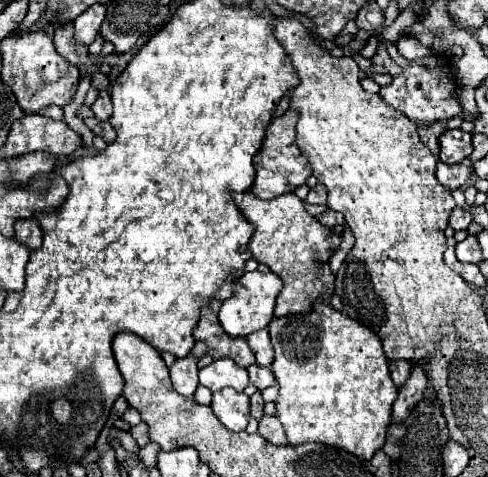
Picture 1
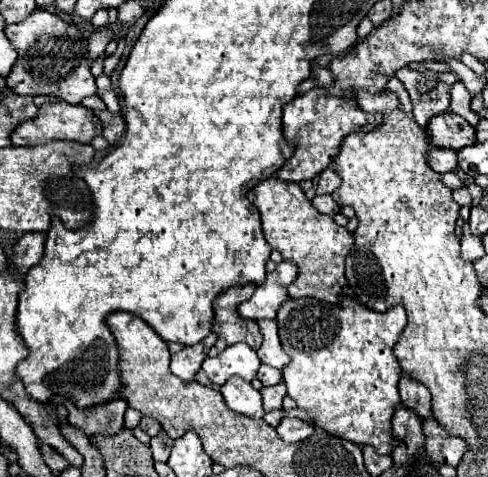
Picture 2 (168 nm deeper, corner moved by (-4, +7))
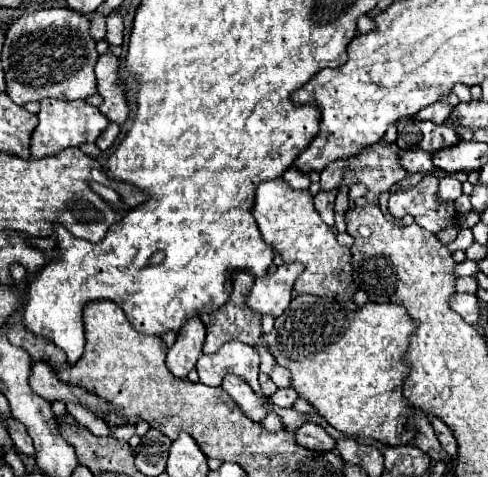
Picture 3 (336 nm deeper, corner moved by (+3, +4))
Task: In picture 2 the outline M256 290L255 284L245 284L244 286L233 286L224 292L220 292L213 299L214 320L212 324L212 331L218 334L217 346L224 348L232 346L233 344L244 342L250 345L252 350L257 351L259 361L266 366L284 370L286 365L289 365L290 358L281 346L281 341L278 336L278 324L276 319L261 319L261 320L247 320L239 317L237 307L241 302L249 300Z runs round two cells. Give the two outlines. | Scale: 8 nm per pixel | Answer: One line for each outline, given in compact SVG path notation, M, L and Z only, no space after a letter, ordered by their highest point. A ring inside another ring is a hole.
M255 284L233 286L224 292L220 292L213 299L212 331L218 334L217 346L224 348L244 342L248 343L252 350L259 350L263 335L257 321L240 318L237 313L239 304L249 300L255 290Z
M261 319L256 321L263 335L261 347L257 350L259 361L266 366L284 370L284 367L289 365L290 358L281 346L276 319Z

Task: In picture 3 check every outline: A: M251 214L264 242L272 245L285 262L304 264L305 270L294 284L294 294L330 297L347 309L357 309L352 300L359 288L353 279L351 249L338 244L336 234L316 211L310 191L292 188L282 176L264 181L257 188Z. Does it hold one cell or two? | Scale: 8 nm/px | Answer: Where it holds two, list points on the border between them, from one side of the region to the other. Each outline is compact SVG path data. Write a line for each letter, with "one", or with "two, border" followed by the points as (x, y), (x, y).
A: one

